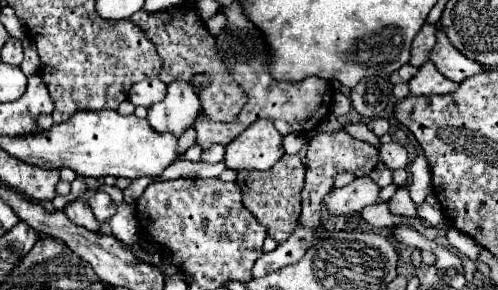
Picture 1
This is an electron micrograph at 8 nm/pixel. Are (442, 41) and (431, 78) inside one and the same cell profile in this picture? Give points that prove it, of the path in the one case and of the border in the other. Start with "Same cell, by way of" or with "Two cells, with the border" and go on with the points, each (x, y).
Two cells, with the border (429, 60), (433, 62), (433, 65), (441, 75), (444, 75), (449, 81), (459, 84)

